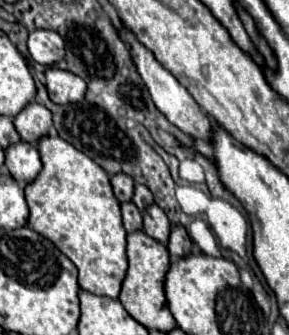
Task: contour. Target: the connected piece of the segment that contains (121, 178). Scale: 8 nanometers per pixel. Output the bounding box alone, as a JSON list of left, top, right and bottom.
[110,173,134,203]

